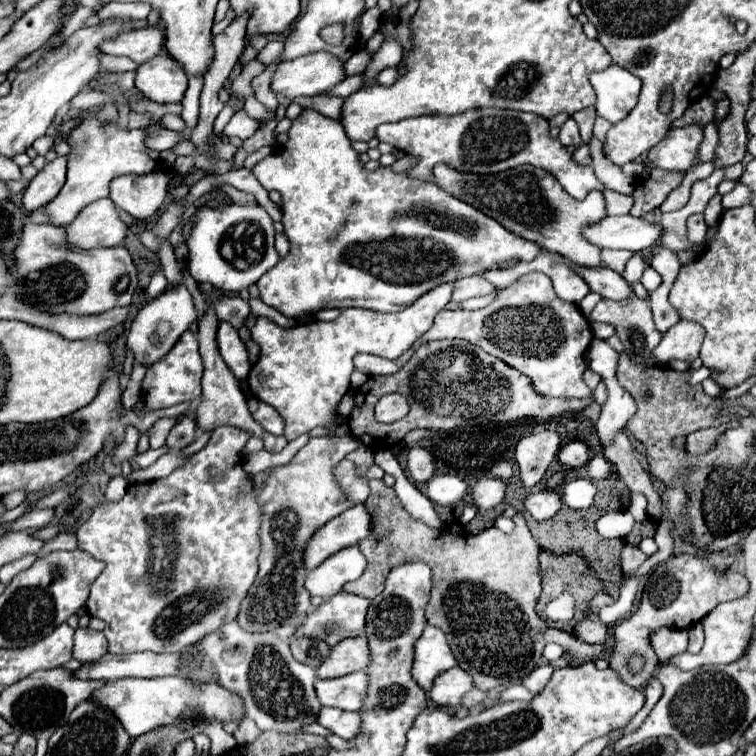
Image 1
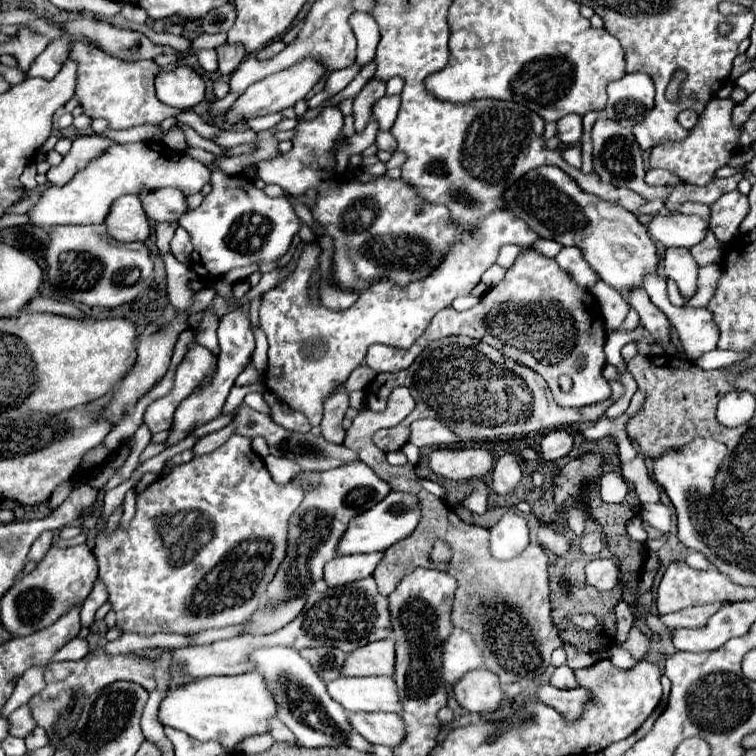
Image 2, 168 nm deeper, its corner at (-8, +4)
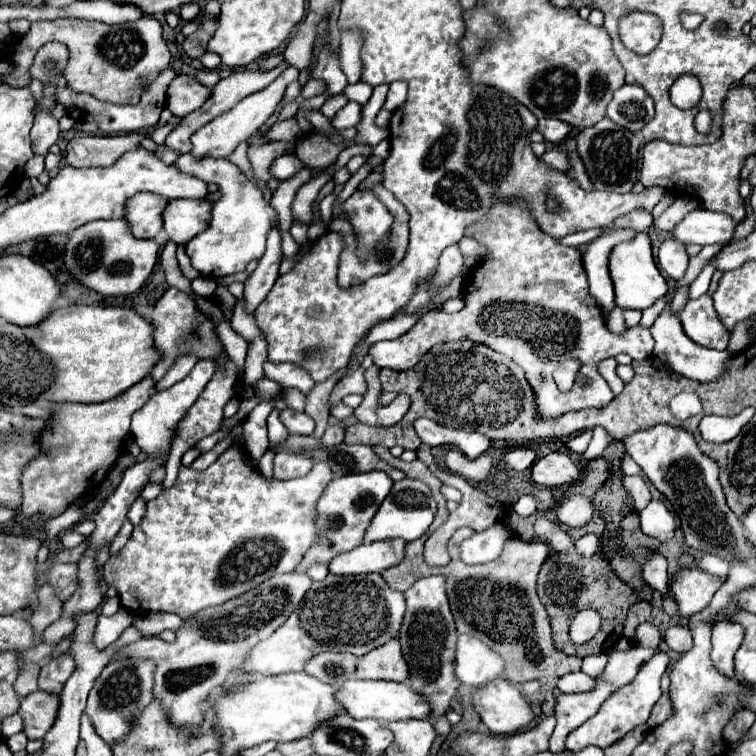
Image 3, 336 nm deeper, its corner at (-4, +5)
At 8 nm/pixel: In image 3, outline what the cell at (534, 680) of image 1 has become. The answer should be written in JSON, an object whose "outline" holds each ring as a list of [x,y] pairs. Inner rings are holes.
{"outline":[[[578,671],[578,673],[568,673],[564,677],[558,679],[558,689],[562,693],[584,693],[594,689],[596,681],[592,677],[586,677],[586,673]]]}

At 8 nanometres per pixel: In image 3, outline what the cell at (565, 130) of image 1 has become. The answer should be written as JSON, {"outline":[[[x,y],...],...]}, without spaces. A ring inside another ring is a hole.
{"outline":[[[538,119],[536,129],[544,135],[544,141],[556,143],[556,145],[560,145],[572,131],[572,127],[568,123],[558,121],[558,119]]]}

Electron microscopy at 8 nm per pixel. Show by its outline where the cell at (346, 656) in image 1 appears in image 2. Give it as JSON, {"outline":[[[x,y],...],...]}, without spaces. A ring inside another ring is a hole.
{"outline":[[[394,640],[370,642],[346,656],[342,676],[392,676],[394,674]]]}

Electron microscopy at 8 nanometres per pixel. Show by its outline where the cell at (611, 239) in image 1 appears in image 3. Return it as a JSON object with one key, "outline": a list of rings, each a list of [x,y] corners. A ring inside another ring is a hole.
{"outline":[[[696,209],[688,213],[672,231],[672,237],[682,243],[696,245],[728,245],[734,237],[738,221],[734,221],[728,213]]]}

